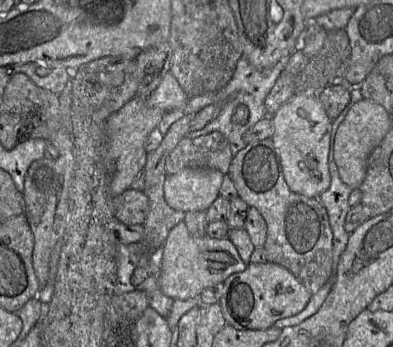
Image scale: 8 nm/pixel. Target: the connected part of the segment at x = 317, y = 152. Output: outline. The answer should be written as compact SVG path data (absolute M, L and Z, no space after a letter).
M298 91L271 116L274 132L271 140L280 154L284 178L291 191L312 198L319 198L331 183L328 167L329 141L332 120L328 117L318 91Z

